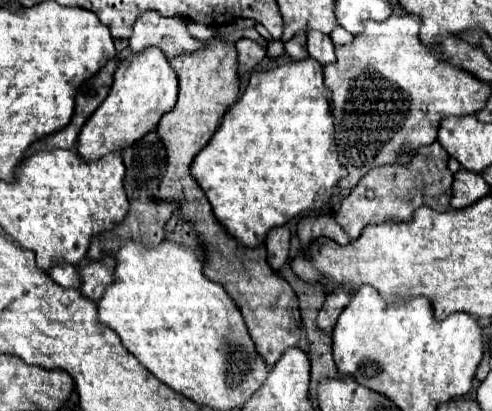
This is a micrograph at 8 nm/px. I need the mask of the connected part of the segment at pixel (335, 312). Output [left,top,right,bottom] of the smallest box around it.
[317,290,351,334]

